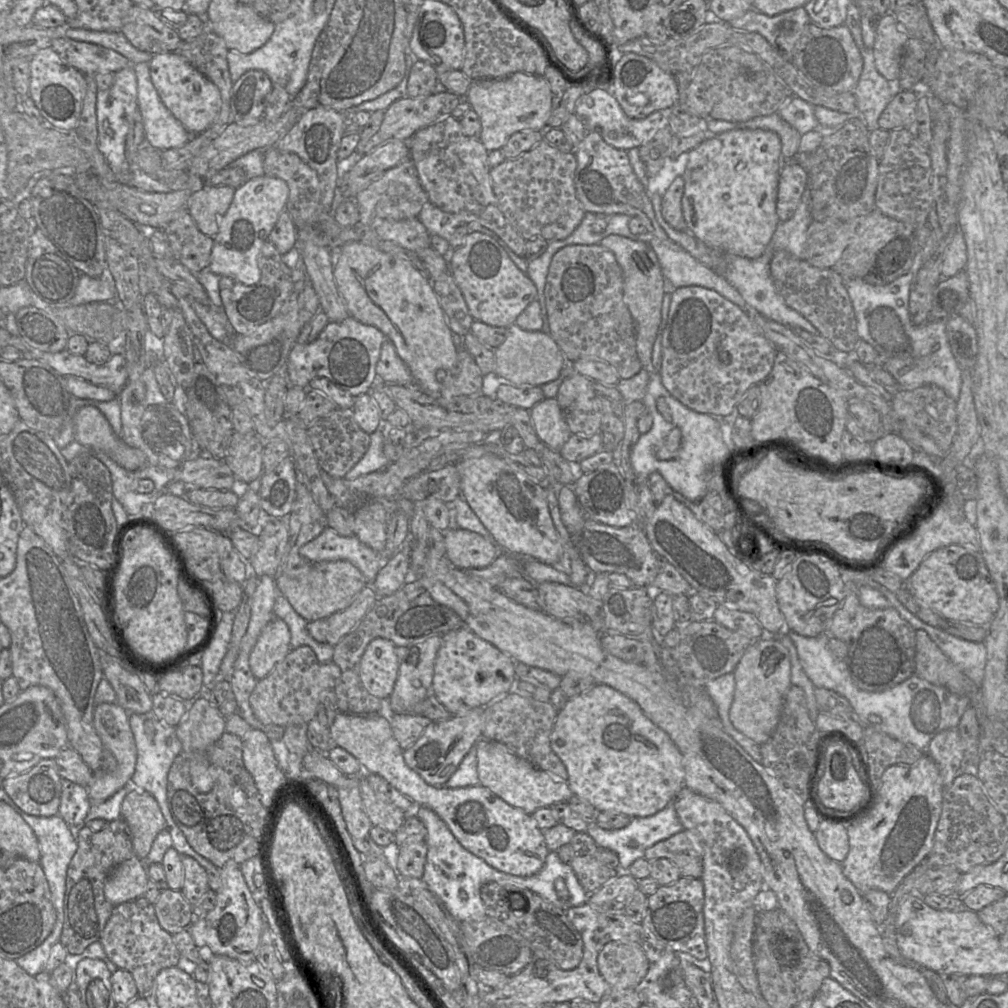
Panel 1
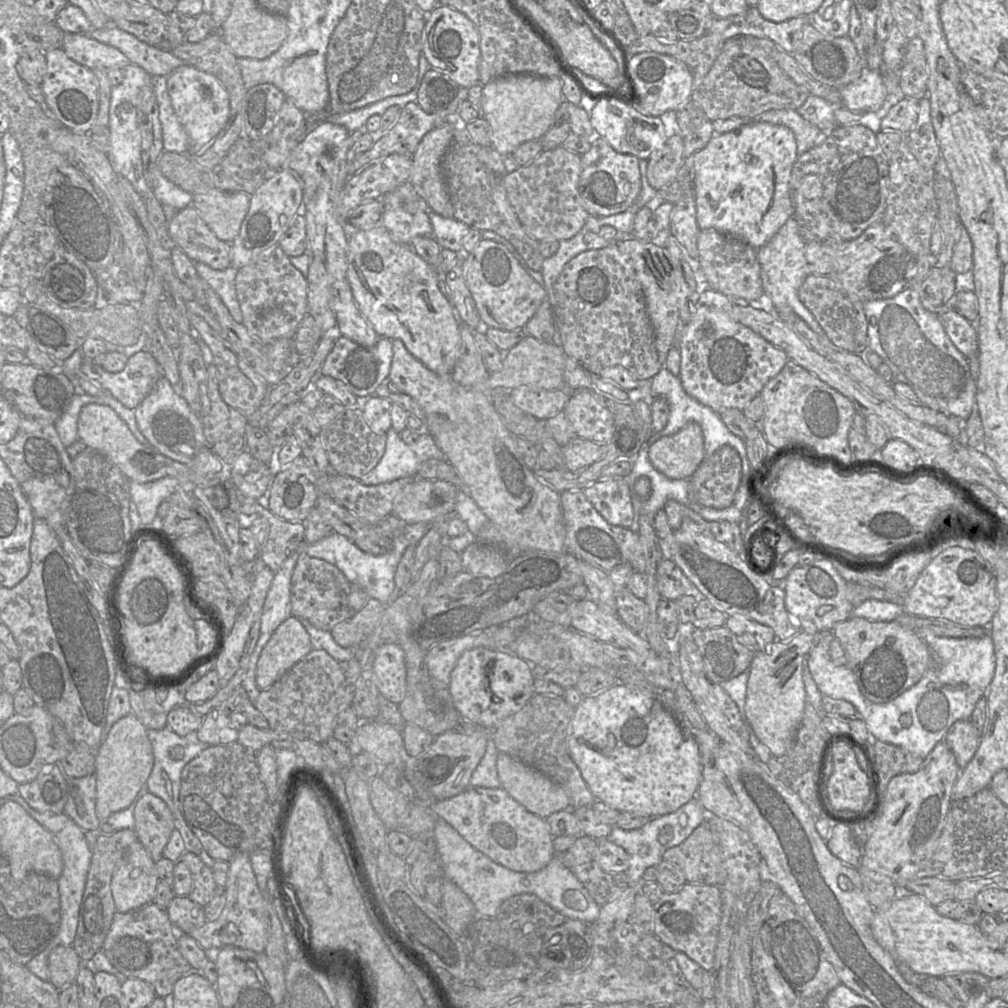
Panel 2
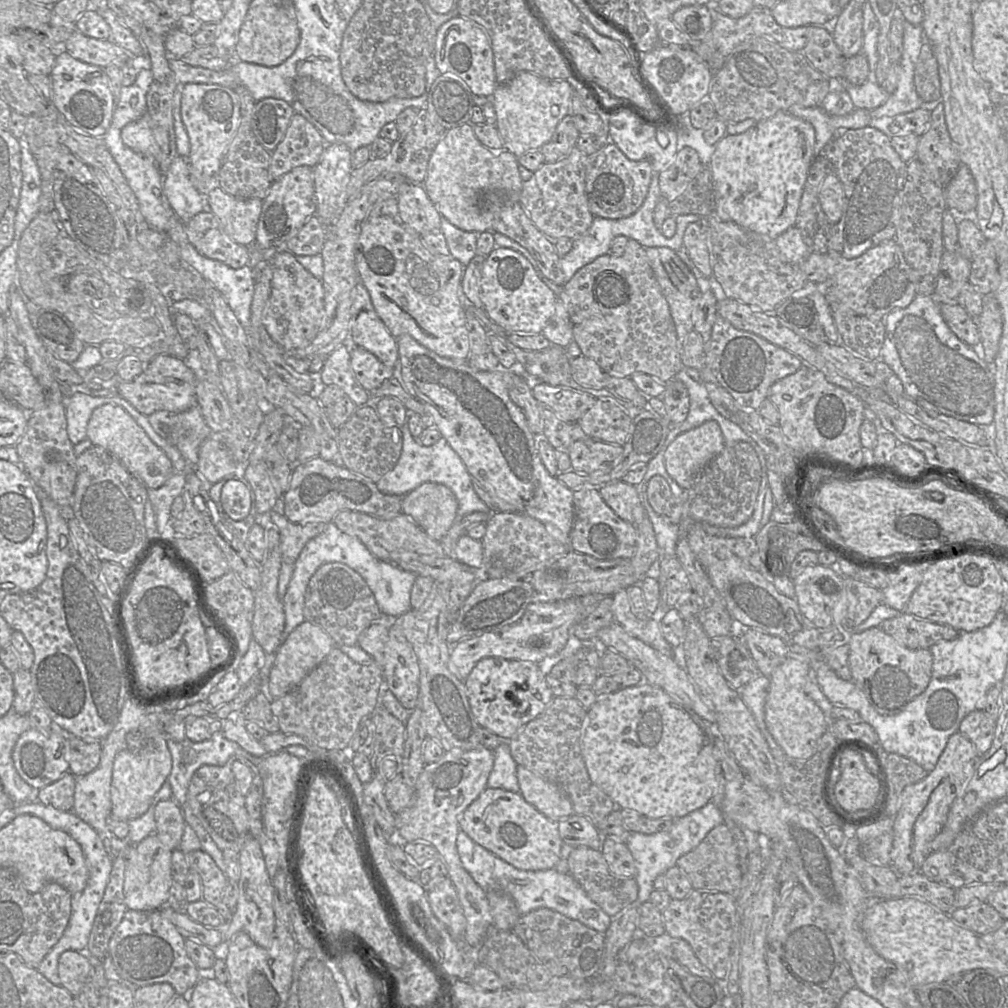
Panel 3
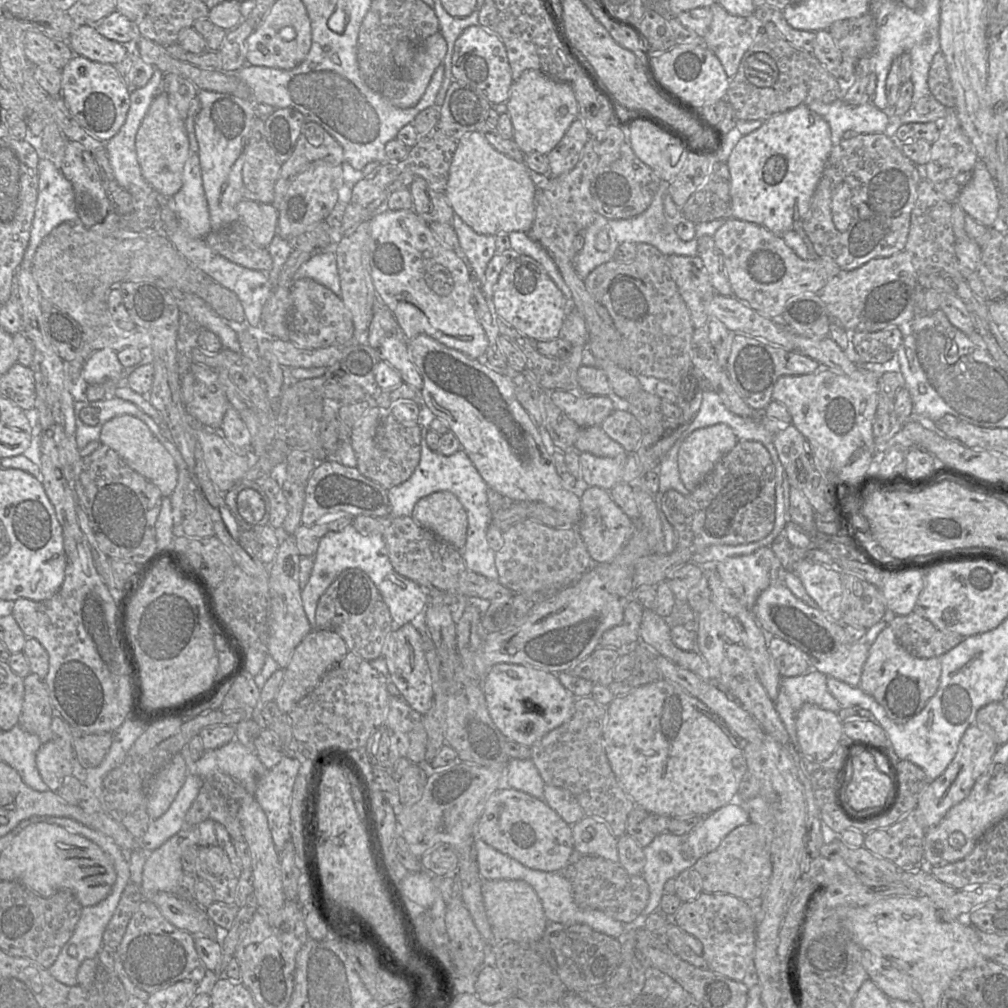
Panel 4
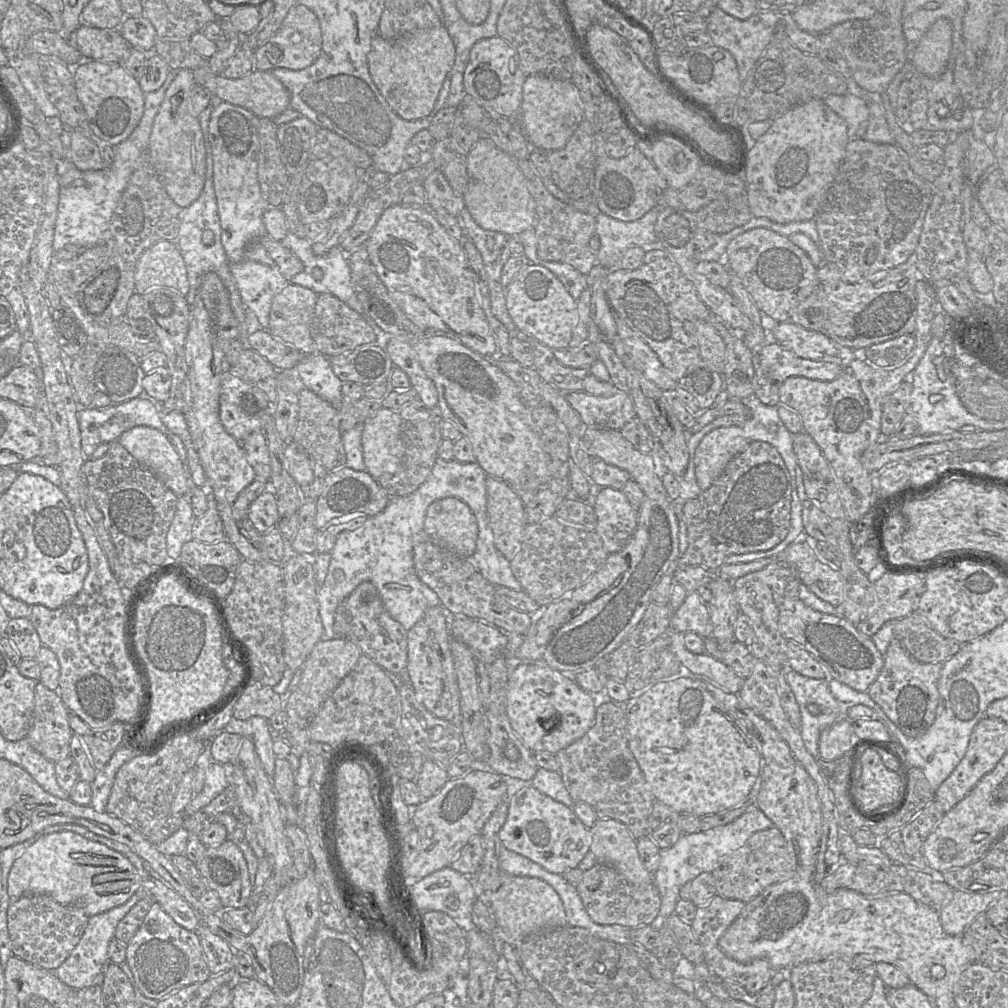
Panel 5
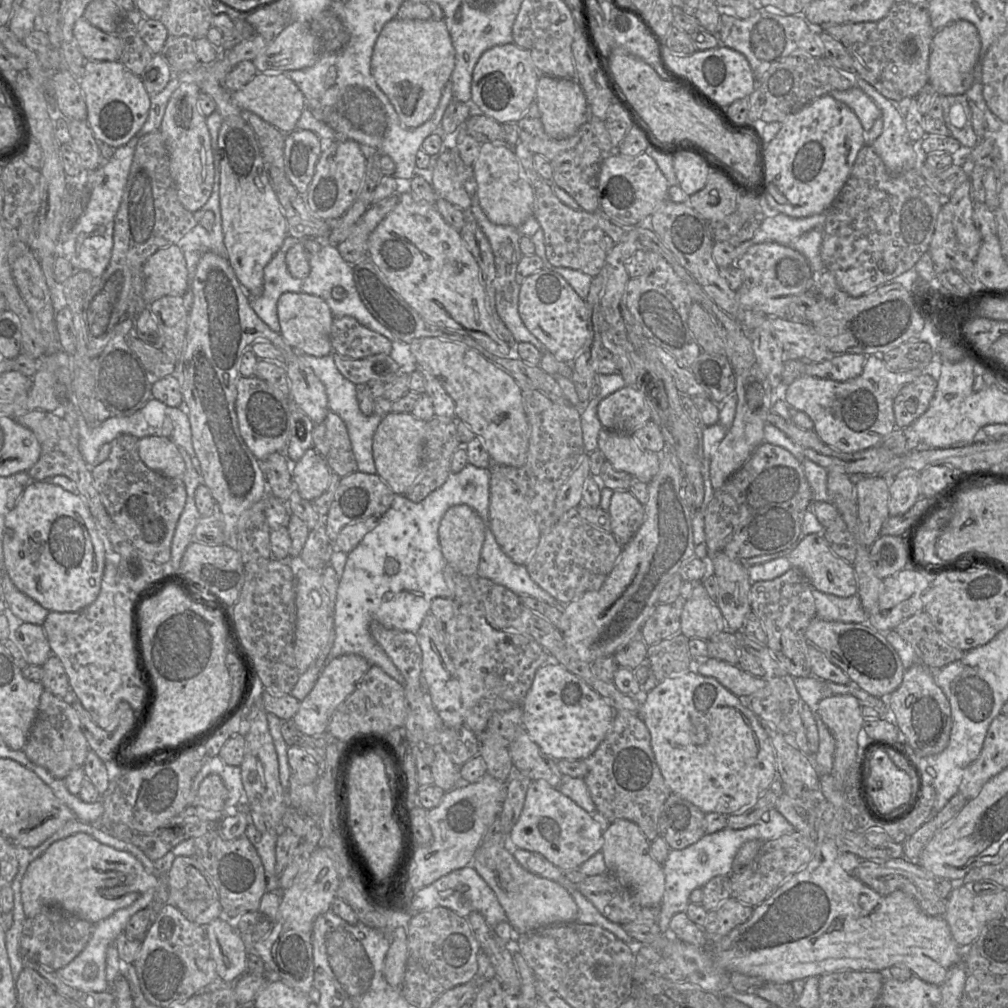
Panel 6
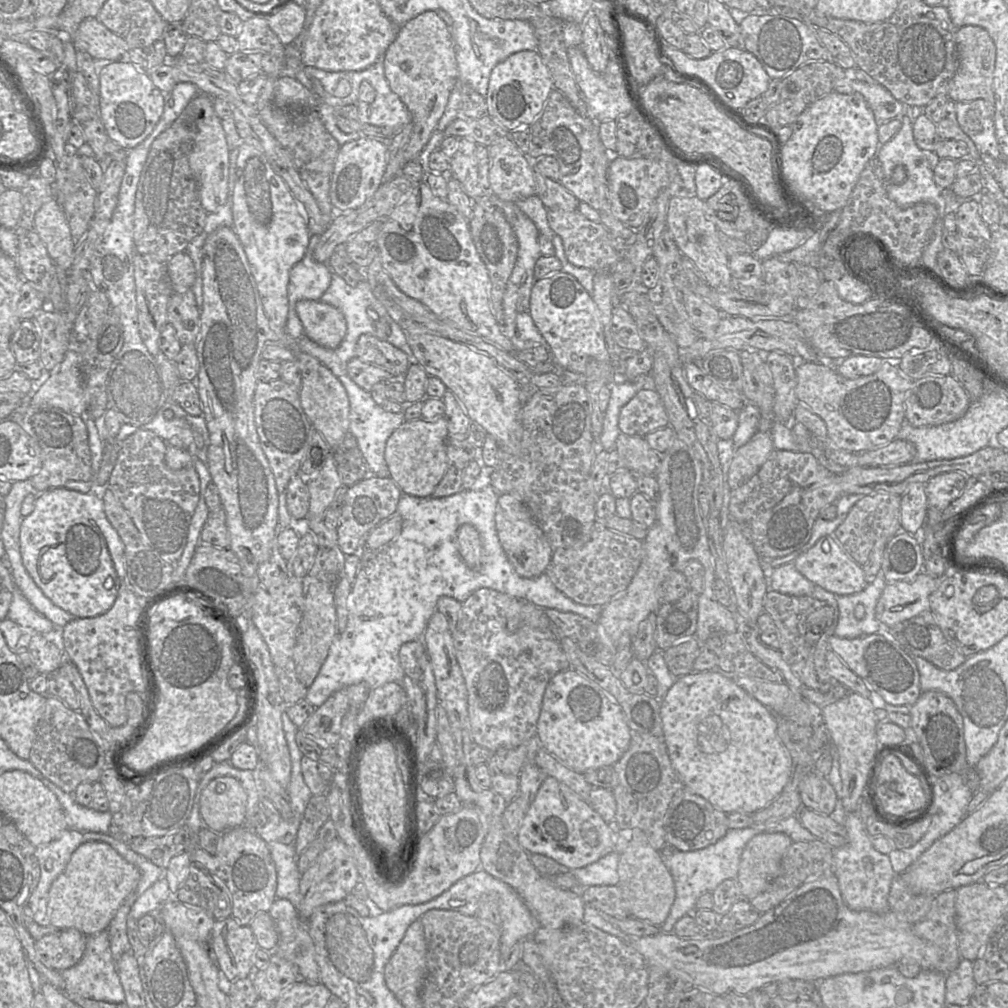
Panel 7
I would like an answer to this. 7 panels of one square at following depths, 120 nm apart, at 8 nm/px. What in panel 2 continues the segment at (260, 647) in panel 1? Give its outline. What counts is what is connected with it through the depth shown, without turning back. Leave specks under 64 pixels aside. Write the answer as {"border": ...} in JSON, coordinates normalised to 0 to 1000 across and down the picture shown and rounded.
{"border":[[[288,611],[281,616],[255,656],[254,677],[258,685],[268,683],[311,644],[308,631],[295,612]]]}

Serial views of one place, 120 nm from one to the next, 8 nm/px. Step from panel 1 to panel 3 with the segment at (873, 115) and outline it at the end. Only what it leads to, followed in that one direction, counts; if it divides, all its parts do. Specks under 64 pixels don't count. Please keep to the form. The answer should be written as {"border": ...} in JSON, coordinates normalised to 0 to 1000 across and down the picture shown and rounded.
{"border":[[[868,69],[855,84],[845,84],[836,77],[833,81],[836,85],[834,90],[839,90],[842,93],[848,107],[865,109],[877,103],[883,94],[870,82]]]}

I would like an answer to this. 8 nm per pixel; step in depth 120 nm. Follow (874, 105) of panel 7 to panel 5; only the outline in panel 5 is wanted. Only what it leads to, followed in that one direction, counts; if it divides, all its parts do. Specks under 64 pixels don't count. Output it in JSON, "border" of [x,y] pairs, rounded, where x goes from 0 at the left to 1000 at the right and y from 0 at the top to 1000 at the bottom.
{"border":[[[839,92],[837,94],[820,94],[815,97],[817,102],[836,117],[840,124],[840,133],[843,139],[853,125],[862,119],[863,109],[861,103],[854,97]]]}

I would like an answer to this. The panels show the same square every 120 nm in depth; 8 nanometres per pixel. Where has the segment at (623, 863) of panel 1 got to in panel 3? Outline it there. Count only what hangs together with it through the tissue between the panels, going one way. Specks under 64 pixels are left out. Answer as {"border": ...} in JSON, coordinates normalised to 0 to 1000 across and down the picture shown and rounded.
{"border":[[[703,796],[678,811],[668,813],[667,820],[661,825],[637,827],[626,825],[620,837],[625,843],[631,859],[630,873],[634,880],[632,893],[628,896],[633,900],[644,893],[645,887],[650,883],[649,874],[654,868],[671,859],[672,853],[679,847],[689,842],[700,828],[710,819],[719,815],[719,809],[708,796]]]}

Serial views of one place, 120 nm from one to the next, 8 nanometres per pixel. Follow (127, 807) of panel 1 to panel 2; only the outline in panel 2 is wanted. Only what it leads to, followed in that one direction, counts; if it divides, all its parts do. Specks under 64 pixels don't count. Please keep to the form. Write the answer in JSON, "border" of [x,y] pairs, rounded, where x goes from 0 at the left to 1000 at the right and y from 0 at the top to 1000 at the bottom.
{"border":[[[139,787],[133,797],[133,823],[153,855],[159,853],[172,823],[173,812],[167,799],[159,791]]]}

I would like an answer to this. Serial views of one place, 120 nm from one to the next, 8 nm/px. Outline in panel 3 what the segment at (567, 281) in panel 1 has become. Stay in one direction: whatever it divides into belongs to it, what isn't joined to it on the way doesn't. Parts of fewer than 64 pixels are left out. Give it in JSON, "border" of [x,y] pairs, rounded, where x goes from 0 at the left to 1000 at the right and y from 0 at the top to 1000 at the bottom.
{"border":[[[624,237],[617,254],[597,253],[574,267],[559,283],[554,297],[563,309],[568,325],[568,339],[574,343],[577,353],[588,357],[602,372],[626,374],[635,370],[663,381],[672,377],[671,372],[679,366],[663,301],[644,262],[641,246],[634,240]]]}

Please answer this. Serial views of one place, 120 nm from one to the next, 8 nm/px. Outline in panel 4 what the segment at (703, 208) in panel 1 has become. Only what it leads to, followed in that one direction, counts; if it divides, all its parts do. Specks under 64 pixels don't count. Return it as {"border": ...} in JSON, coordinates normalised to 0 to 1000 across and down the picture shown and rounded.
{"border":[[[801,103],[768,114],[759,119],[752,128],[737,134],[720,160],[725,176],[725,216],[752,222],[770,233],[787,228],[787,224],[792,219],[797,220],[803,210],[807,192],[825,146],[822,123],[804,109]]]}

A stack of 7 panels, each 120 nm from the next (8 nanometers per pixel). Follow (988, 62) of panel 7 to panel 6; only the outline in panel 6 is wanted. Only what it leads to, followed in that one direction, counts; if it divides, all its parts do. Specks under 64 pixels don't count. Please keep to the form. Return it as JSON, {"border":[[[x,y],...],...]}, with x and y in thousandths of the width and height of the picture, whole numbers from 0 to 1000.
{"border":[[[949,20],[934,29],[930,29],[924,44],[921,63],[921,80],[932,94],[950,94],[957,92],[968,81],[972,80],[972,63],[975,48],[969,28],[958,20]]]}

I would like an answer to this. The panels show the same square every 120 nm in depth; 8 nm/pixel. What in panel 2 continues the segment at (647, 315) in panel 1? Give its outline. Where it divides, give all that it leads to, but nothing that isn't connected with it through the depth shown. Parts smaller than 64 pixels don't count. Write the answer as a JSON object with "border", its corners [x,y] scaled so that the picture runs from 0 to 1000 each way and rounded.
{"border":[[[633,237],[614,239],[612,244],[618,252],[625,255],[637,283],[642,310],[649,325],[654,359],[659,362],[663,349],[666,345],[672,345],[677,327],[686,315],[685,303],[689,302],[695,291],[688,274],[689,258],[685,253],[672,257],[662,247]]]}

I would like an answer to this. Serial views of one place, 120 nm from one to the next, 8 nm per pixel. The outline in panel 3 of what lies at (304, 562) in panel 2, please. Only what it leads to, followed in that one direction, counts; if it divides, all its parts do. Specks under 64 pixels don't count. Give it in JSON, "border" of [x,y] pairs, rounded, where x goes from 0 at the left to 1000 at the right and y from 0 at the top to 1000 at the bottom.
{"border":[[[339,559],[317,562],[307,575],[301,604],[304,616],[318,622],[334,640],[352,641],[357,629],[380,609],[371,589],[349,563]]]}

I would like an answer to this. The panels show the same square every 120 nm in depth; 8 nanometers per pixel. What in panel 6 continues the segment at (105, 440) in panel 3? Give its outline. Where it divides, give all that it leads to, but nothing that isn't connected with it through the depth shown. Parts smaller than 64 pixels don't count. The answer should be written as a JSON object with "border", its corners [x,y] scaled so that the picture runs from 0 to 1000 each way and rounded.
{"border":[[[161,433],[142,434],[138,436],[137,448],[148,465],[166,474],[182,472],[184,460],[176,441],[170,436]]]}

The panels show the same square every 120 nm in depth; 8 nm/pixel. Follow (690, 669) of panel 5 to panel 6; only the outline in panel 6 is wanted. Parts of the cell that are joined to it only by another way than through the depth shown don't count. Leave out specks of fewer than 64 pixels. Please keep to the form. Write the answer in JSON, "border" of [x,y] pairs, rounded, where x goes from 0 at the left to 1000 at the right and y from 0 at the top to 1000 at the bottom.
{"border":[[[705,652],[696,657],[688,657],[686,666],[710,674],[733,692],[742,692],[760,681],[757,673],[747,671],[723,658]]]}

